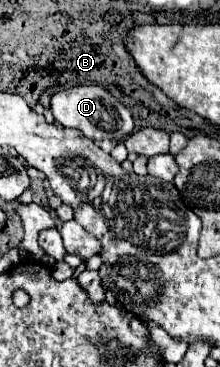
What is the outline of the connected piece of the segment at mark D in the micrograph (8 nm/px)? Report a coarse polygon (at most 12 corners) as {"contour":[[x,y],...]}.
{"contour":[[99,85],[55,93],[59,125],[93,141],[123,141],[131,111]]}

